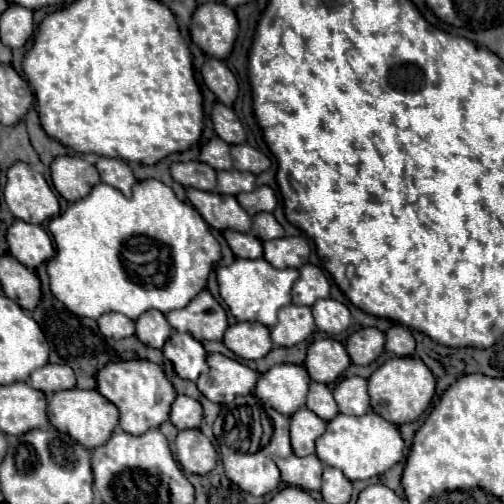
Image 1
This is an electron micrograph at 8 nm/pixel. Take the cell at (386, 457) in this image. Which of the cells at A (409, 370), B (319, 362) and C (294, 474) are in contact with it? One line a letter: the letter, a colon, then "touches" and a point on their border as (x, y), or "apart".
A: touches (385, 419)
B: apart
C: touches (320, 459)

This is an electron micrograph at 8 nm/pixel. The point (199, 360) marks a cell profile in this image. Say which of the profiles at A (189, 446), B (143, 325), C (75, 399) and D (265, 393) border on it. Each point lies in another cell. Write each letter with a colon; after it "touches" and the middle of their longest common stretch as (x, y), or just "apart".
A: apart
B: touches (167, 339)
C: apart
D: apart

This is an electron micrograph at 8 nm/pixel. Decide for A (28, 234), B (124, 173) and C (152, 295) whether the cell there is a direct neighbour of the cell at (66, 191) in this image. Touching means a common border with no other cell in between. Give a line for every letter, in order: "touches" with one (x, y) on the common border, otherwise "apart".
A: apart
B: touches (98, 172)
C: touches (87, 194)

